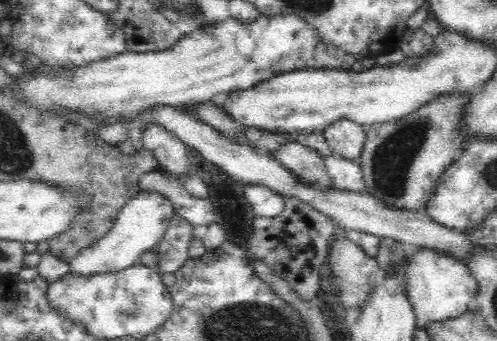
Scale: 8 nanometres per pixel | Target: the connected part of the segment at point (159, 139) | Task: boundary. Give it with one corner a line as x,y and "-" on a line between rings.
147,124
141,131
144,148
155,156
159,167
173,173
175,177
185,177
194,172
189,163
186,144
165,130
162,124

